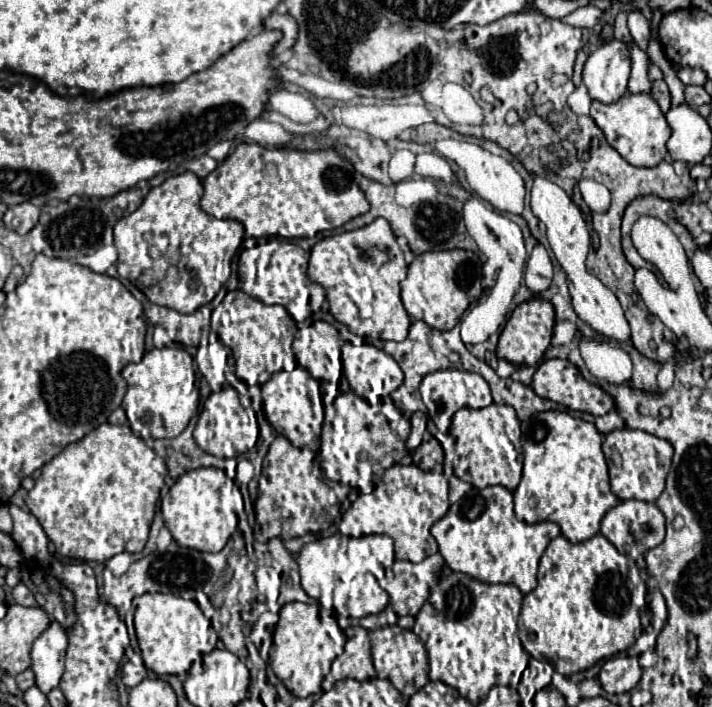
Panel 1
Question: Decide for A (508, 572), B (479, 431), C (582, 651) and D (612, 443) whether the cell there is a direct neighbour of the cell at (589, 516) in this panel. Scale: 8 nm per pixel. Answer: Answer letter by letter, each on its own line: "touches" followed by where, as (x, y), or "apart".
A: touches (534, 522)
B: touches (522, 457)
C: touches (577, 542)
D: touches (608, 470)

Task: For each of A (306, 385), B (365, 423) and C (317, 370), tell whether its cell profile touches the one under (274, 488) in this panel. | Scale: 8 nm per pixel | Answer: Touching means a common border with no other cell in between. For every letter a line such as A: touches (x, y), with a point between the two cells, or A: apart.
A: touches (291, 442)
B: touches (325, 474)
C: apart

